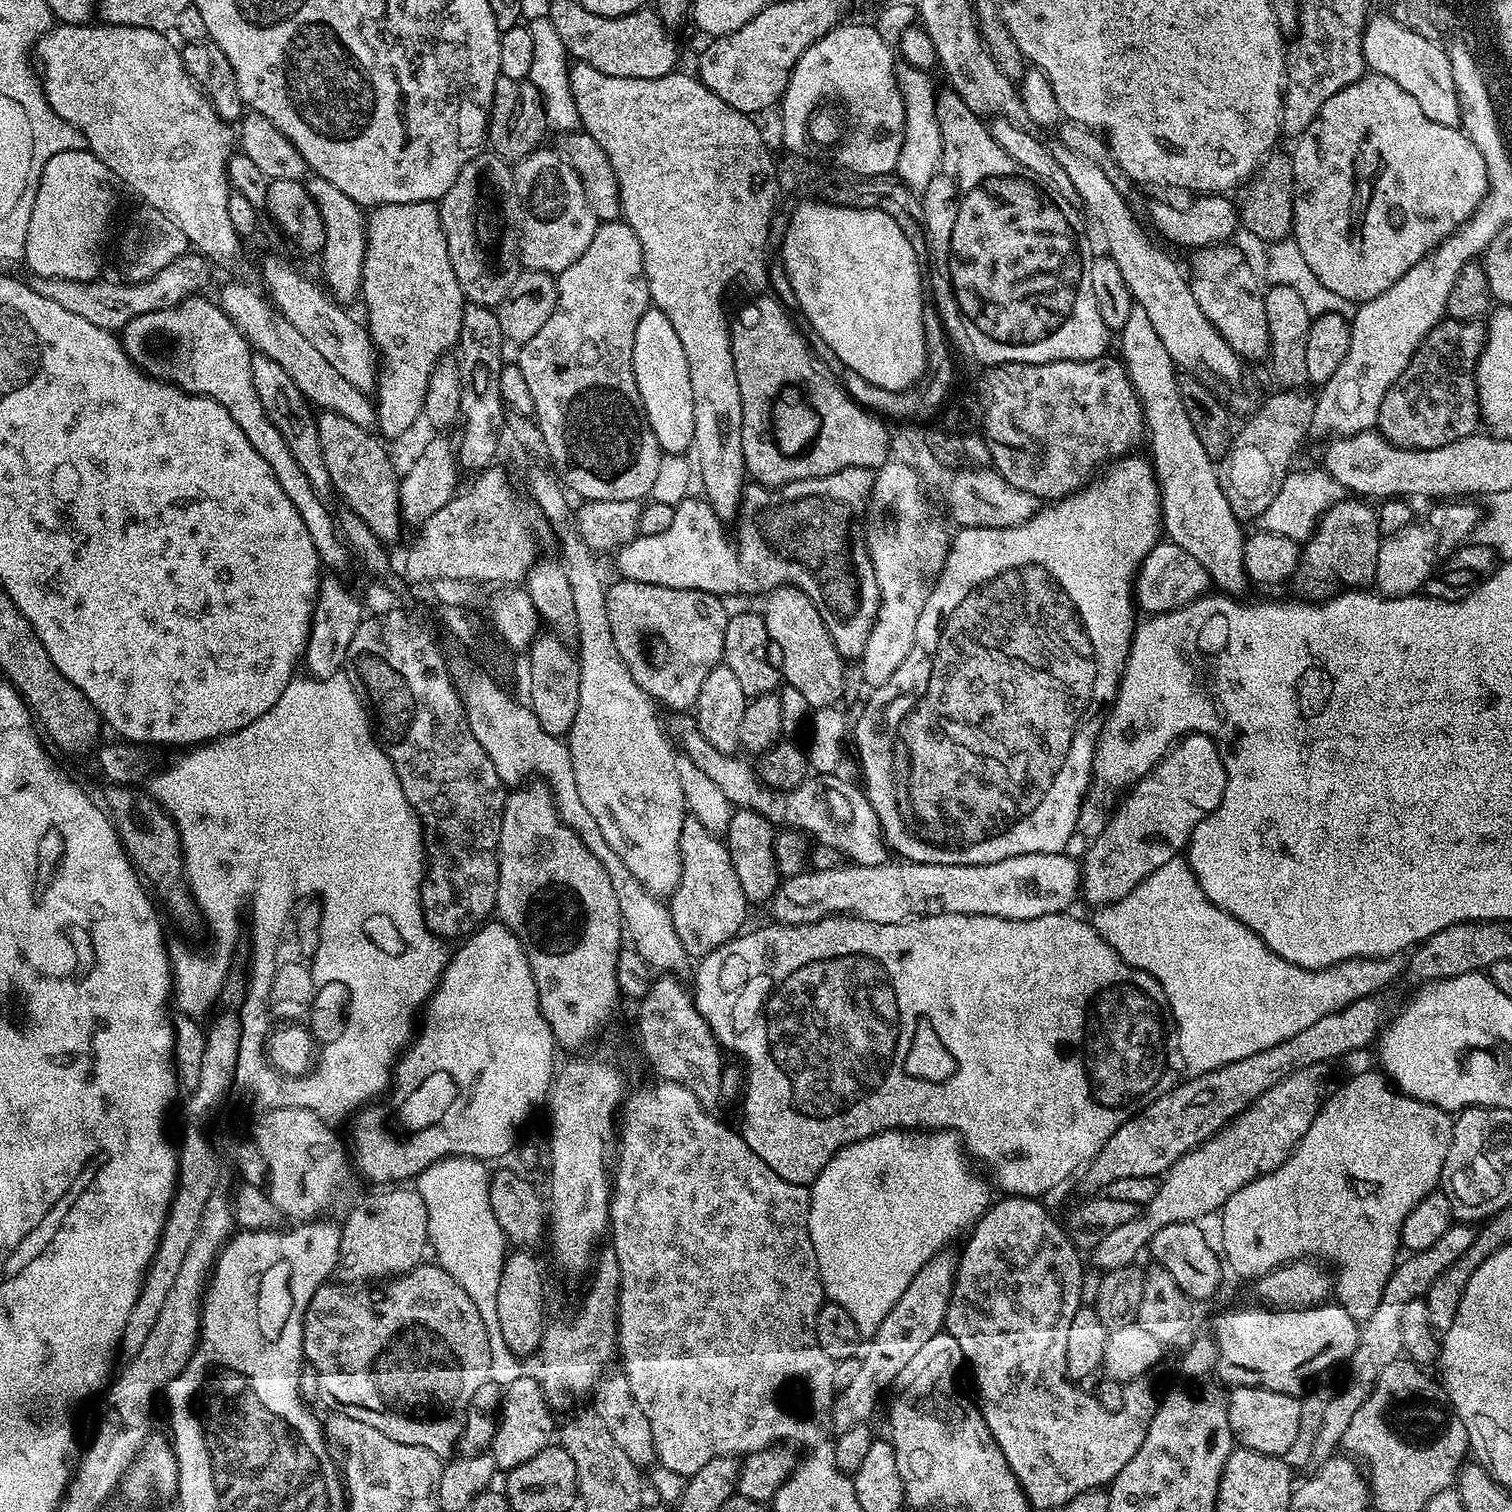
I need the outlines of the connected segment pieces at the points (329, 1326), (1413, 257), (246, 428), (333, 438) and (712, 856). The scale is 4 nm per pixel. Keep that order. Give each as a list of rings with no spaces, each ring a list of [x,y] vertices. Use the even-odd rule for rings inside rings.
[[[421,1262],[415,1268],[411,1268],[409,1272],[403,1272],[401,1276],[394,1276],[385,1279],[383,1282],[377,1283],[375,1286],[360,1286],[353,1291],[351,1287],[341,1286],[339,1283],[325,1282],[322,1287],[314,1294],[314,1298],[310,1298],[308,1309],[304,1315],[304,1358],[305,1361],[318,1374],[318,1400],[324,1403],[329,1413],[339,1414],[346,1418],[355,1418],[357,1422],[366,1422],[366,1426],[374,1426],[374,1430],[382,1430],[382,1434],[386,1434],[386,1438],[394,1438],[394,1442],[406,1442],[410,1446],[422,1446],[426,1450],[430,1450],[435,1456],[448,1458],[456,1452],[456,1444],[460,1441],[460,1435],[464,1429],[466,1422],[466,1414],[470,1406],[470,1398],[474,1398],[474,1393],[478,1390],[478,1386],[482,1386],[487,1382],[484,1377],[484,1362],[490,1362],[490,1338],[486,1338],[486,1325],[482,1322],[482,1314],[478,1314],[478,1306],[474,1306],[474,1302],[470,1302],[470,1294],[466,1294],[466,1290],[462,1290],[462,1286],[458,1286],[458,1282],[454,1282],[454,1278],[450,1278],[450,1274],[446,1274],[446,1270],[442,1270],[440,1265],[435,1262]]]
[[[1366,74],[1358,82],[1338,90],[1338,94],[1326,98],[1314,122],[1310,122],[1310,126],[1306,126],[1306,130],[1302,130],[1302,134],[1295,137],[1293,144],[1296,145],[1290,149],[1293,162],[1291,235],[1298,250],[1302,250],[1302,258],[1306,258],[1310,270],[1314,270],[1318,282],[1322,282],[1326,290],[1338,294],[1338,298],[1351,300],[1356,306],[1365,304],[1370,298],[1378,298],[1378,294],[1390,290],[1390,286],[1394,286],[1394,282],[1398,282],[1398,278],[1402,278],[1406,270],[1410,270],[1429,252],[1433,252],[1447,236],[1454,235],[1479,210],[1481,202],[1488,194],[1488,171],[1482,158],[1482,150],[1478,150],[1478,146],[1474,146],[1471,138],[1459,127],[1451,128],[1442,126],[1442,122],[1430,122],[1430,118],[1422,114],[1422,106],[1418,106],[1418,102],[1414,102],[1414,98],[1410,98],[1410,94],[1406,94],[1406,90],[1398,86],[1398,82],[1390,82],[1390,78],[1385,76]]]
[[[197,294],[166,310],[142,314],[122,330],[122,343],[128,357],[148,375],[159,377],[184,392],[208,396],[226,406],[226,414],[238,422],[238,430],[246,434],[250,446],[266,458],[266,466],[274,470],[278,486],[282,486],[286,498],[290,498],[294,510],[298,510],[302,522],[306,522],[306,534],[310,534],[310,542],[314,542],[321,565],[325,569],[347,566],[350,549],[338,531],[334,512],[332,516],[329,505],[317,494],[314,486],[310,486],[310,478],[306,478],[302,466],[298,466],[278,426],[270,422],[266,406],[262,406],[254,390],[254,349],[215,299],[207,300],[204,294]]]
[[[321,411],[316,425],[322,442],[322,458],[326,458],[326,470],[330,474],[335,495],[345,500],[347,511],[358,514],[366,526],[381,542],[396,540],[402,529],[400,515],[400,481],[396,468],[383,448],[379,435],[350,422],[342,414]]]
[[[689,815],[682,822],[680,842],[682,874],[677,888],[670,895],[670,907],[674,918],[674,930],[678,930],[678,938],[682,946],[687,950],[689,957],[699,958],[710,955],[727,940],[741,935],[750,905],[746,894],[742,894],[742,885],[738,883],[734,862],[730,862],[728,845],[717,833],[706,830],[706,826],[702,826],[702,822],[696,816]]]

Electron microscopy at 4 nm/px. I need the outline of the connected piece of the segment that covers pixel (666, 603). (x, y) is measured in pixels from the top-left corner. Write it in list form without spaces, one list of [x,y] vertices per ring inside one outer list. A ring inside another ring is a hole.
[[[623,578],[609,583],[606,588],[606,614],[610,614],[610,634],[614,634],[614,646],[618,646],[618,654],[622,662],[626,662],[626,670],[630,670],[630,678],[657,705],[672,708],[673,713],[687,713],[698,698],[698,690],[702,690],[702,682],[706,682],[710,670],[721,663],[724,658],[726,642],[726,626],[730,615],[724,609],[725,601],[713,592],[702,590],[674,590],[670,586],[654,586],[646,582],[634,582]]]

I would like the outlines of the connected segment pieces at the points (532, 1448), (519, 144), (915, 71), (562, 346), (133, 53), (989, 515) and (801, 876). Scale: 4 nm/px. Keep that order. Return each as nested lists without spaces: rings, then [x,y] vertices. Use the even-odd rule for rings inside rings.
[[[531,1374],[518,1378],[518,1382],[510,1382],[503,1389],[500,1411],[496,1421],[496,1433],[492,1439],[491,1453],[497,1469],[507,1470],[514,1466],[522,1466],[529,1458],[534,1458],[538,1450],[549,1447],[554,1436],[550,1405],[544,1398],[544,1385]]]
[[[501,76],[494,86],[492,106],[488,114],[487,147],[502,160],[524,160],[545,143],[544,132],[548,131],[544,102],[539,90],[528,79]]]
[[[901,63],[896,70],[896,81],[902,94],[902,102],[906,110],[906,126],[902,138],[902,152],[898,154],[898,166],[895,175],[916,194],[922,194],[930,186],[937,168],[940,166],[942,154],[942,138],[940,127],[936,121],[936,98],[938,88],[932,85],[929,73],[923,68],[914,68],[910,64]]]
[[[623,219],[605,220],[597,223],[594,238],[590,238],[590,246],[582,254],[582,258],[578,258],[578,262],[566,266],[566,270],[562,270],[556,276],[556,308],[550,314],[550,318],[546,318],[542,330],[538,330],[538,334],[534,334],[534,338],[530,338],[518,348],[518,352],[520,352],[518,365],[523,377],[526,378],[531,397],[534,398],[534,419],[546,440],[551,467],[558,473],[559,479],[573,493],[576,491],[578,495],[584,496],[580,498],[585,501],[640,500],[643,492],[651,493],[656,486],[658,466],[662,463],[662,453],[658,446],[658,438],[654,438],[654,430],[650,430],[648,420],[644,416],[642,398],[638,394],[638,382],[634,378],[634,366],[632,365],[634,334],[638,330],[638,322],[642,318],[642,314],[646,314],[648,307],[650,307],[650,297],[648,279],[644,273],[642,242],[638,242],[638,234],[634,234],[634,230],[630,230],[630,226],[624,223]]]
[[[91,23],[87,24],[60,24],[53,27],[51,32],[41,36],[36,41],[34,56],[44,63],[42,71],[42,91],[46,102],[66,122],[70,122],[84,136],[84,143],[87,151],[95,154],[102,162],[106,162],[108,169],[112,171],[113,177],[121,185],[124,184],[136,196],[141,196],[143,203],[149,208],[157,208],[159,212],[166,213],[174,223],[186,234],[189,245],[199,255],[207,258],[213,265],[232,264],[236,260],[236,255],[240,252],[242,237],[234,230],[234,225],[230,223],[230,218],[226,214],[226,202],[230,185],[228,182],[228,158],[234,151],[234,132],[230,129],[229,121],[223,120],[212,108],[212,104],[204,97],[199,86],[192,81],[190,74],[184,68],[184,63],[180,57],[177,45],[168,44],[168,36],[162,32],[146,30],[145,28],[135,28],[134,26],[118,26],[117,24],[101,23],[100,28],[92,28]]]
[[[991,467],[961,468],[951,473],[952,481],[948,484],[948,512],[947,515],[957,520],[960,528],[1009,528],[1026,522],[1038,510],[1037,497],[1026,494],[1026,490],[1018,490],[1010,486],[1000,473]]]
[[[1064,852],[1050,854],[1018,854],[989,864],[917,864],[910,860],[878,866],[849,863],[830,870],[805,870],[787,877],[770,901],[771,919],[778,924],[813,924],[827,916],[847,914],[879,924],[902,924],[921,916],[937,916],[943,912],[967,916],[997,916],[1003,920],[1029,920],[1046,914],[1067,913],[1082,892],[1082,868]]]

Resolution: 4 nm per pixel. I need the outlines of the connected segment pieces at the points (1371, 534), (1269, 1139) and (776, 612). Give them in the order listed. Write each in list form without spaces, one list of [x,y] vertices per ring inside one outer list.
[[[1345,498],[1320,515],[1311,536],[1303,541],[1290,587],[1301,600],[1319,602],[1337,592],[1364,590],[1375,585],[1381,535],[1377,509],[1360,498]]]
[[[1325,1062],[1306,1066],[1303,1070],[1294,1070],[1294,1074],[1282,1078],[1278,1086],[1270,1086],[1266,1094],[1259,1096],[1245,1112],[1235,1116],[1219,1132],[1215,1132],[1210,1139],[1202,1142],[1199,1148],[1191,1148],[1186,1155],[1178,1158],[1178,1162],[1174,1162],[1174,1166],[1168,1169],[1160,1180],[1158,1194],[1154,1194],[1150,1203],[1143,1205],[1142,1214],[1118,1226],[1118,1230],[1110,1230],[1110,1234],[1106,1234],[1106,1238],[1102,1238],[1102,1242],[1098,1242],[1090,1250],[1091,1267],[1109,1272],[1135,1265],[1136,1255],[1151,1245],[1154,1234],[1158,1234],[1162,1226],[1203,1221],[1203,1216],[1208,1216],[1211,1212],[1219,1213],[1230,1198],[1230,1194],[1242,1190],[1242,1186],[1249,1184],[1261,1173],[1278,1170],[1278,1166],[1286,1162],[1286,1158],[1294,1151],[1296,1143],[1306,1134],[1306,1130],[1310,1130],[1310,1122],[1314,1122],[1314,1118],[1320,1113],[1320,1106],[1324,1103],[1326,1094],[1333,1091],[1332,1068],[1331,1063]]]
[[[790,584],[773,588],[765,600],[768,601],[762,607],[762,615],[768,639],[775,651],[776,648],[780,651],[778,667],[783,683],[798,690],[812,710],[839,705],[844,695],[846,661],[830,638],[826,622],[822,622],[822,614],[818,614],[814,602],[803,590]]]

